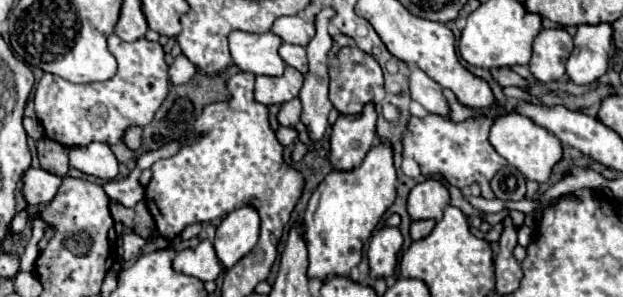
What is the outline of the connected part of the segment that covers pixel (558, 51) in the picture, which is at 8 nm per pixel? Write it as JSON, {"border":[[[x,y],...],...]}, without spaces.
{"border":[[[564,27],[542,29],[534,39],[534,53],[530,59],[532,75],[542,81],[558,81],[566,75],[564,63],[572,51],[572,35]]]}

